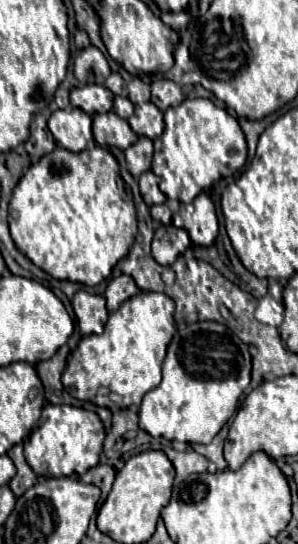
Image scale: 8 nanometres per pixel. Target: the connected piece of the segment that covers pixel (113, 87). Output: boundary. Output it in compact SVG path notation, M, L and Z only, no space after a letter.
M112 72L112 74L108 76L108 80L106 80L104 86L106 86L112 94L116 94L116 96L128 96L128 90L126 90L126 84L124 84L122 76L116 74L116 72Z

